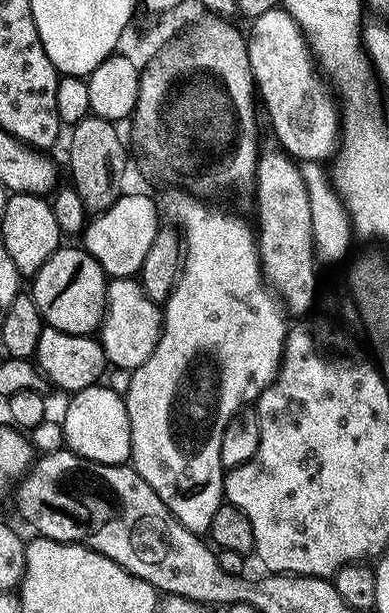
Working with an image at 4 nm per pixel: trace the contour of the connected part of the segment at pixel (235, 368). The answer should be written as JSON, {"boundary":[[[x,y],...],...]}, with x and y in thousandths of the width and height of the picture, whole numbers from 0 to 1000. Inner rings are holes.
{"boundary":[[[468,308],[440,310],[440,318],[427,325],[427,338],[422,331],[422,344],[440,351],[452,362],[468,364],[463,369],[463,383],[473,392],[473,414],[468,419],[468,439],[458,445],[458,460],[447,463],[442,473],[437,473],[437,483],[422,489],[422,499],[414,502],[416,509],[416,542],[411,550],[401,556],[401,569],[391,569],[391,582],[380,582],[380,589],[370,589],[370,595],[352,599],[337,610],[337,626],[329,628],[329,635],[319,643],[324,654],[324,666],[329,667],[329,687],[334,688],[334,705],[339,706],[339,726],[334,728],[334,739],[339,744],[339,760],[347,768],[360,772],[360,778],[370,778],[370,785],[380,785],[380,791],[391,791],[391,798],[401,798],[401,811],[411,811],[411,817],[422,817],[422,824],[432,824],[432,830],[455,843],[463,850],[463,856],[473,856],[488,866],[506,866],[512,869],[537,868],[540,858],[545,856],[545,843],[555,843],[555,830],[566,830],[576,819],[576,763],[566,752],[566,713],[576,713],[576,693],[586,693],[586,687],[596,687],[596,680],[609,670],[625,669],[635,661],[650,659],[658,651],[658,631],[653,638],[653,623],[663,623],[663,628],[681,628],[694,625],[715,613],[715,599],[725,594],[725,571],[735,561],[735,542],[740,538],[738,509],[730,506],[717,486],[704,480],[702,473],[689,467],[676,445],[674,445],[674,427],[663,418],[663,393],[658,388],[658,377],[650,369],[643,370],[620,357],[612,351],[599,351],[591,344],[568,344],[560,338],[537,338],[530,333],[527,323],[512,321],[499,315],[481,315]]]}

